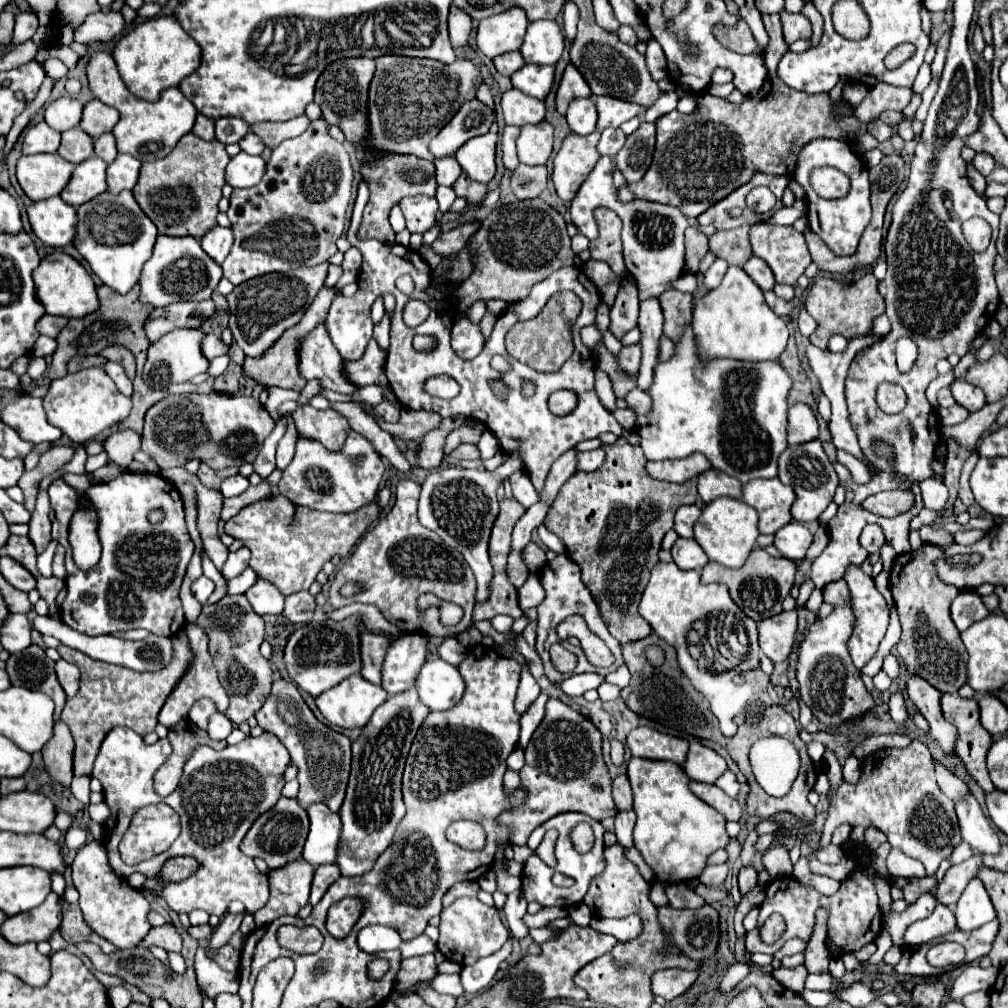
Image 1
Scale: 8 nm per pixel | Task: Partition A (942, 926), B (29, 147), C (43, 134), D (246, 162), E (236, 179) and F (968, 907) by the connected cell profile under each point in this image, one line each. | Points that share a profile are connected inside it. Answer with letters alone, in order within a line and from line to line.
A
B C
D E
F

